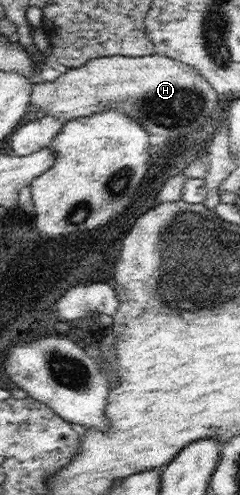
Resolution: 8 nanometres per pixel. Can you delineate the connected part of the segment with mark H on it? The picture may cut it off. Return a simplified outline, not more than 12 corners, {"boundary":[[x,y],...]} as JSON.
{"boundary":[[166,55],[90,59],[33,82],[67,122],[118,109],[150,145],[203,125],[219,95]]}

